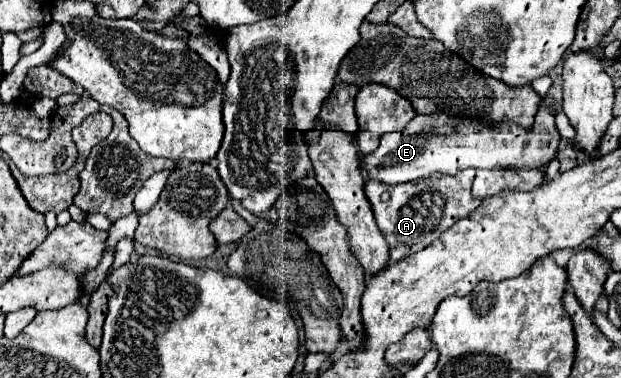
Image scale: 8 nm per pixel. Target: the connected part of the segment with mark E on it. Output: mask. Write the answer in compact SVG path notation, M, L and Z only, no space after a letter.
M429 114L415 116L403 132L385 134L375 152L359 156L359 166L367 172L369 178L385 184L427 178L433 172L453 176L465 168L545 168L549 160L557 154L559 138L559 132L537 134L533 130L525 130L513 124L483 128L475 132L475 124L471 120L447 114Z

